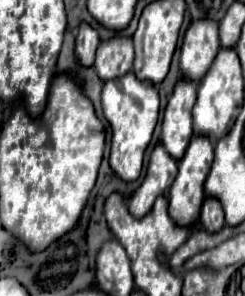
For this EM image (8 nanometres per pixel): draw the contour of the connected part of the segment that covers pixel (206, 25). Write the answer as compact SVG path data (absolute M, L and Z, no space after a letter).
M194 20L182 42L182 54L180 54L180 70L188 80L200 80L216 52L220 50L220 38L218 38L218 22L214 20Z

